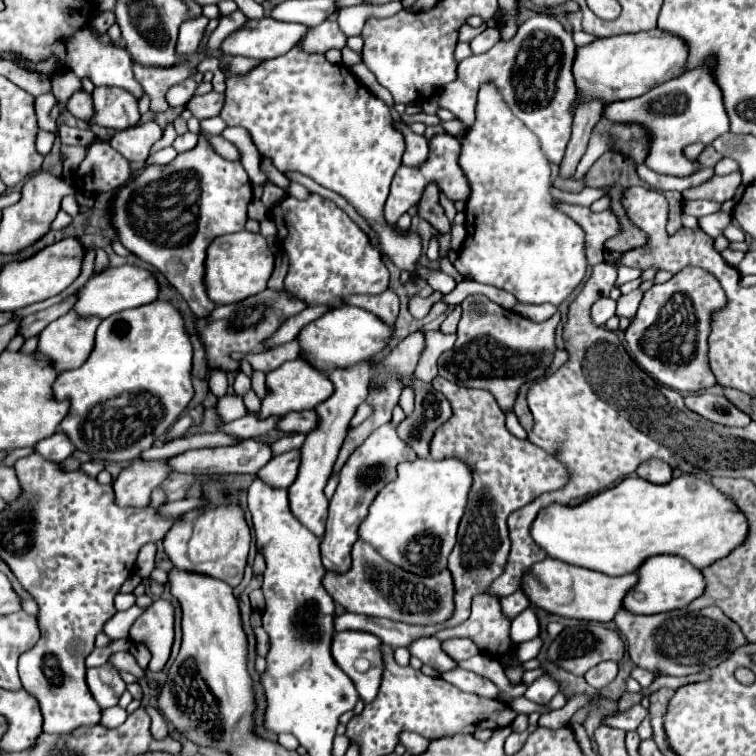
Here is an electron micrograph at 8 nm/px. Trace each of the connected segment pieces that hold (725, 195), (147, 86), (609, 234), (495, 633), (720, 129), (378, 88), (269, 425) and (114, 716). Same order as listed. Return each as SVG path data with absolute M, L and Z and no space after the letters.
M732 172L728 176L714 176L712 180L704 182L702 186L696 188L688 188L682 192L682 196L686 200L696 200L696 198L704 198L704 200L714 200L718 204L734 198L736 188L740 186L740 174Z
M192 54L188 62L180 62L172 68L142 68L138 64L134 64L135 79L141 84L144 92L150 96L150 110L152 112L166 112L168 110L168 102L164 98L164 94L178 82L186 80L192 76L192 72L198 66L198 60L204 58Z
M558 204L562 212L566 212L570 218L574 218L584 230L586 230L586 258L588 264L600 264L604 254L604 242L620 234L618 218L612 214L612 210L604 212L592 212L586 206L578 204Z
M478 594L474 600L472 600L472 614L466 622L462 622L460 626L454 626L454 628L446 628L444 634L436 634L438 640L448 640L448 638L470 638L478 644L478 648L490 656L494 656L510 682L520 682L524 670L522 670L522 662L516 660L516 644L510 640L510 618L502 612L502 606L500 606L500 598L494 596L494 594Z
M712 62L708 66L698 66L696 70L684 72L680 78L668 80L666 84L656 86L644 96L632 100L612 102L606 108L606 116L616 122L640 122L652 134L652 146L646 164L664 174L684 177L697 172L701 166L699 161L691 161L682 154L682 148L692 142L712 142L720 134L730 130L728 114L724 110L724 100L720 94L720 86L712 78Z
M363 62L356 64L352 67L349 67L349 70L355 75L374 95L382 99L388 107L392 108L395 106L395 102L393 100L390 92L381 86L374 74L368 70L368 68L364 65Z
M248 414L240 420L234 420L230 424L222 424L220 430L226 432L228 436L236 438L236 440L248 440L248 438L258 438L262 434L266 434L268 430L274 430L278 418L268 418L268 420L258 420L256 414Z
M112 706L112 708L108 708L108 710L102 710L102 720L100 720L100 724L102 724L104 728L116 728L116 726L120 726L124 720L126 720L126 710L122 710L120 706Z

